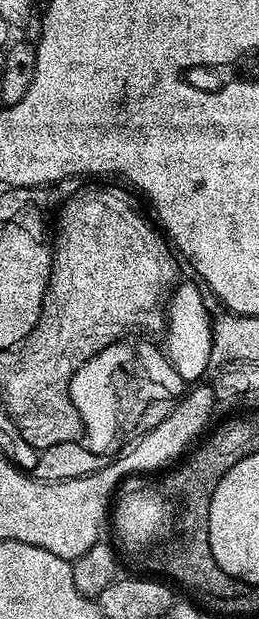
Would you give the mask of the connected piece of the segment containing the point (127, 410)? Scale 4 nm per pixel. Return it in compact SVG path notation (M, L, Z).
M118 342L109 345L102 352L98 352L92 359L84 362L72 377L69 385L69 394L72 395L73 405L77 409L83 424L84 444L94 453L113 456L123 448L124 439L140 424L146 407L153 404L157 398L158 388L146 378L139 369L137 352L131 345Z

